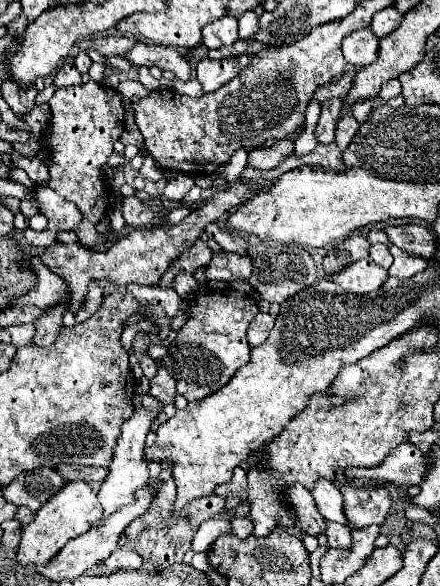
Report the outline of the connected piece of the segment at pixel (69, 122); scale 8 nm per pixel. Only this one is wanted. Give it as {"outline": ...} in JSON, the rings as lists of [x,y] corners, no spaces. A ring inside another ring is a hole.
{"outline":[[[87,82],[79,86],[59,88],[49,100],[49,108],[51,122],[41,144],[47,150],[51,164],[47,166],[49,180],[45,180],[41,186],[49,186],[67,202],[73,202],[79,208],[83,220],[73,228],[73,232],[77,234],[77,242],[83,248],[95,248],[109,242],[115,234],[113,228],[99,232],[97,224],[107,218],[111,190],[103,174],[103,164],[113,152],[113,142],[125,130],[123,100],[117,90],[97,82]]]}

